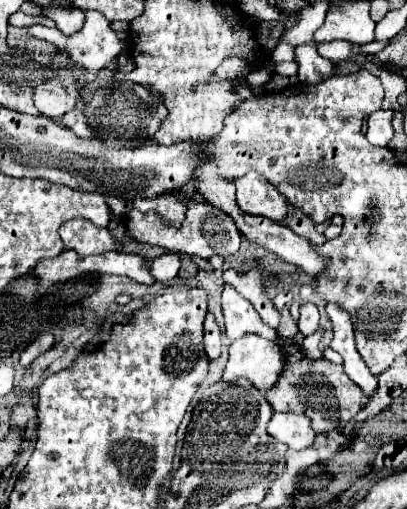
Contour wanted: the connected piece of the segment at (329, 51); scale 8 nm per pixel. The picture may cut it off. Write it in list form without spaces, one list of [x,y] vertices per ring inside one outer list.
[[[330,41],[330,43],[318,43],[318,53],[332,63],[340,63],[350,59],[352,55],[352,43],[348,41]]]

